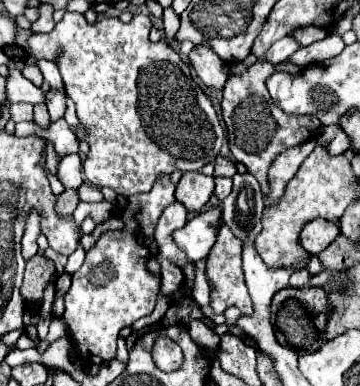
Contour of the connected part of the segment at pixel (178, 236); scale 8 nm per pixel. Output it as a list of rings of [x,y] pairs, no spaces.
[[[221,206],[209,208],[201,214],[197,214],[193,220],[189,220],[181,230],[173,234],[177,246],[187,254],[191,262],[205,260],[211,246],[215,244],[219,222],[221,222]]]

